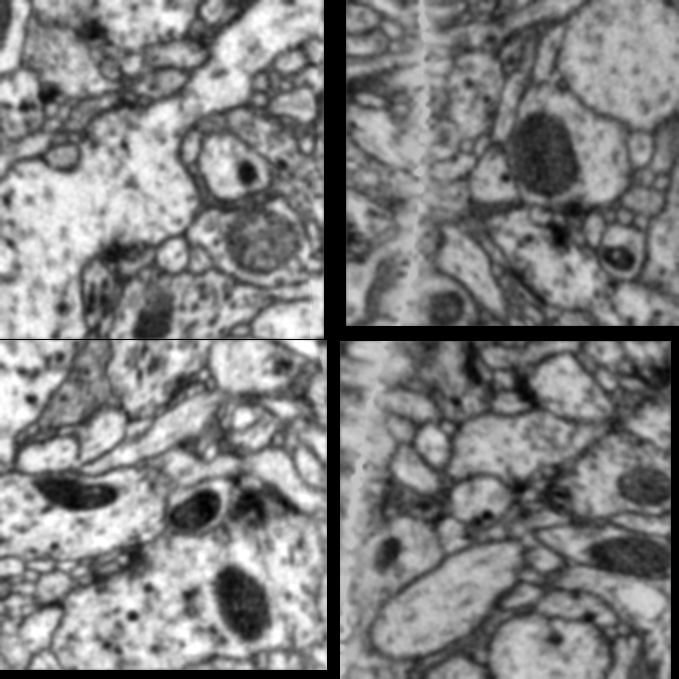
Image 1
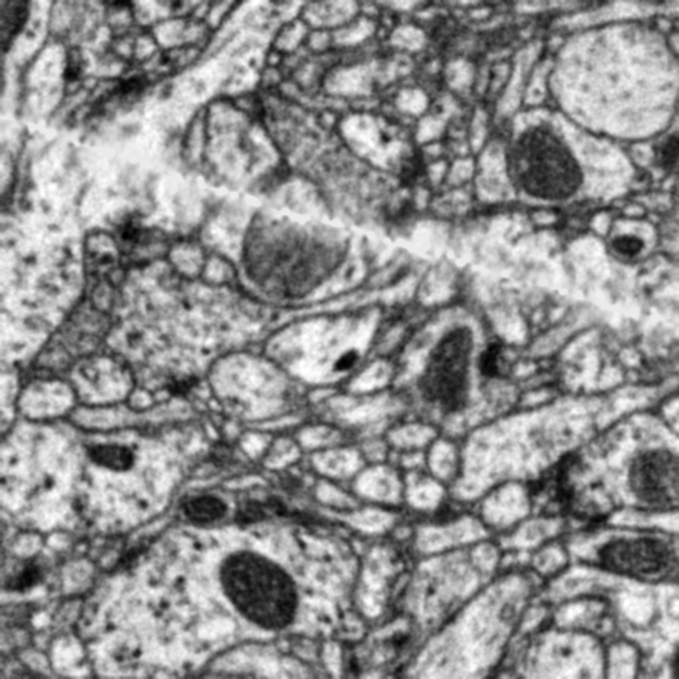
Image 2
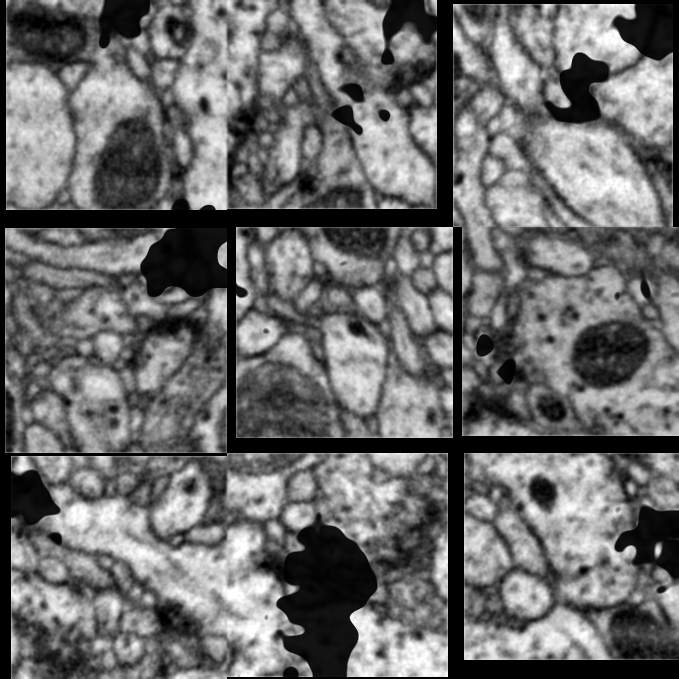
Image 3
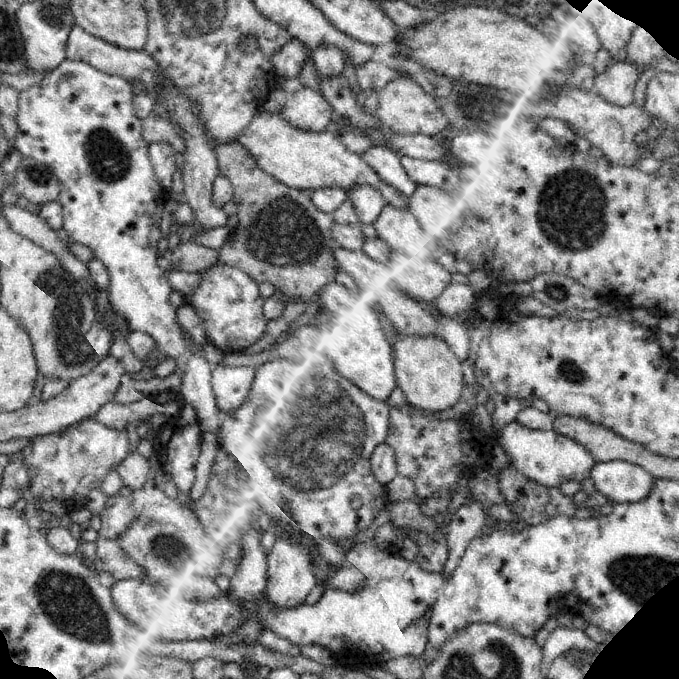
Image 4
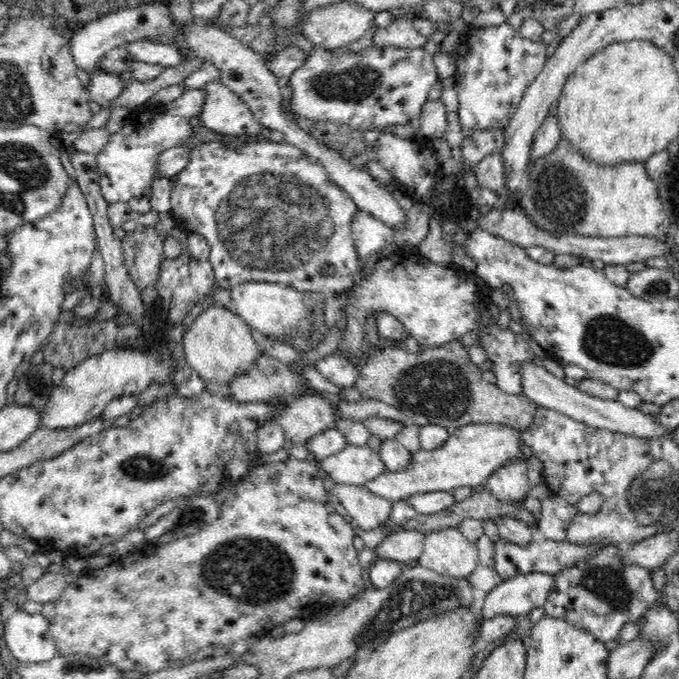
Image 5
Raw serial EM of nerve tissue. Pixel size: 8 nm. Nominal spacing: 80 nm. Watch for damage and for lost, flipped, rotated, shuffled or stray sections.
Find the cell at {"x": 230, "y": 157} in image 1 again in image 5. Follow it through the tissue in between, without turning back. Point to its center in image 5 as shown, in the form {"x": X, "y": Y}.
{"x": 224, "y": 115}

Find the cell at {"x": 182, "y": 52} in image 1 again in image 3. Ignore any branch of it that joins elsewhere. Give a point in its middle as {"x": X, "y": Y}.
{"x": 109, "y": 606}

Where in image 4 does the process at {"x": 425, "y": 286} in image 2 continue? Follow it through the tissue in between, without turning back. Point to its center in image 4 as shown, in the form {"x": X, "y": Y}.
{"x": 227, "y": 300}

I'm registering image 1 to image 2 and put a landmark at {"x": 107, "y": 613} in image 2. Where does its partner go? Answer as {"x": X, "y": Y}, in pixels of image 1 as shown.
{"x": 82, "y": 622}

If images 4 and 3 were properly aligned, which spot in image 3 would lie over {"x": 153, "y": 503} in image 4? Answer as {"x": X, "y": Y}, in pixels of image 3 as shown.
{"x": 111, "y": 377}

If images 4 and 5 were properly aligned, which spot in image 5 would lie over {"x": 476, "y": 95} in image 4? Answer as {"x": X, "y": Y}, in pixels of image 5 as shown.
{"x": 414, "y": 608}

